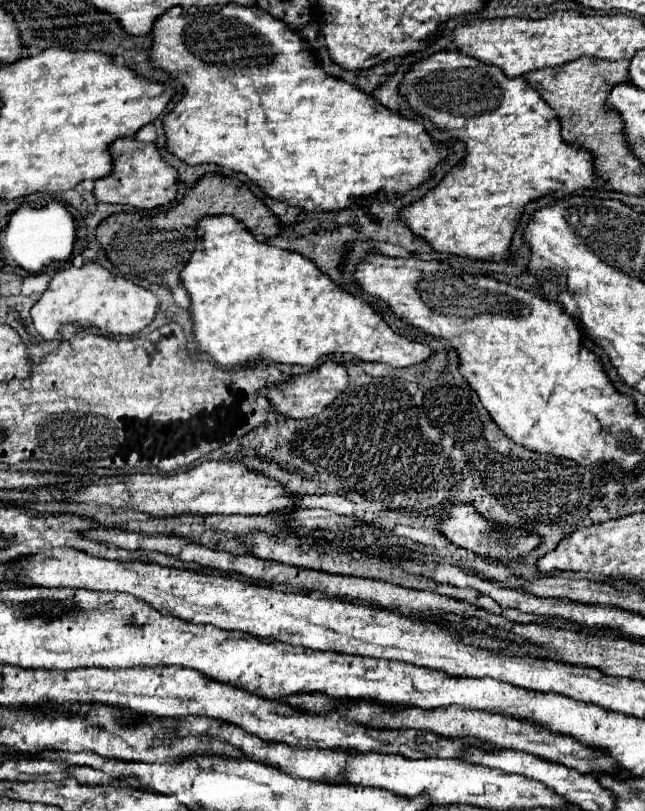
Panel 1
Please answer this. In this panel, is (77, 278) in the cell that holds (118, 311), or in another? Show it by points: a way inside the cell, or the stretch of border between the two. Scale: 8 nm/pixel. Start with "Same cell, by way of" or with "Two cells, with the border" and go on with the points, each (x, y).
Same cell, by way of (110, 301), (100, 299)

